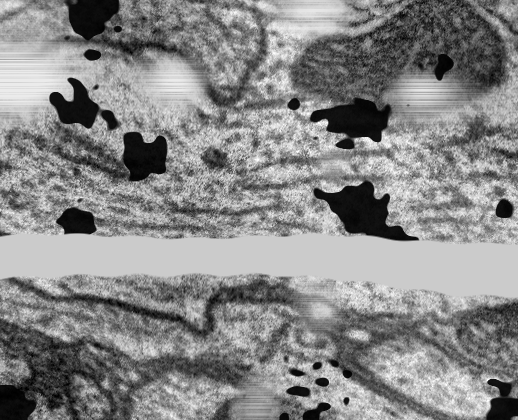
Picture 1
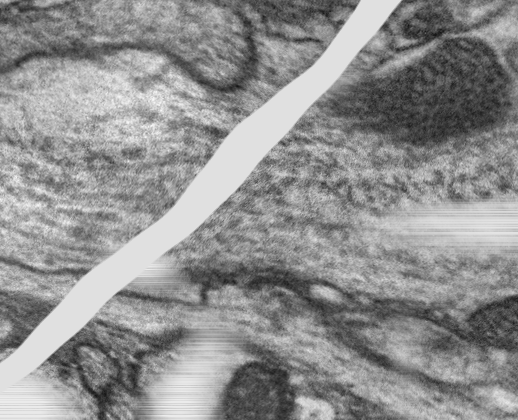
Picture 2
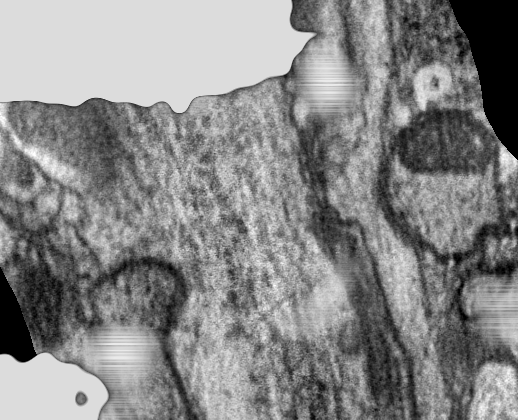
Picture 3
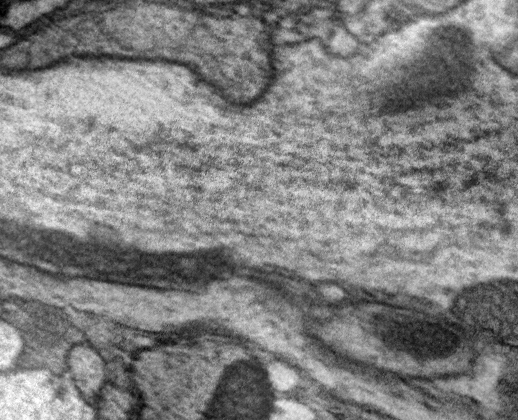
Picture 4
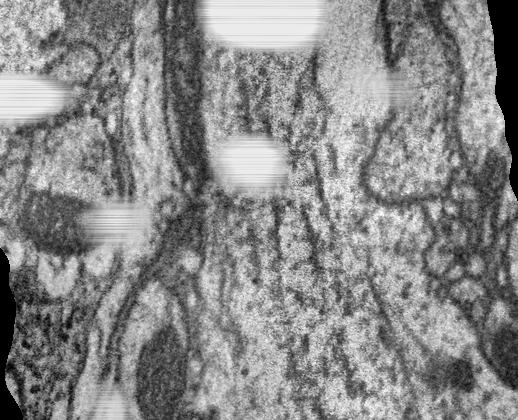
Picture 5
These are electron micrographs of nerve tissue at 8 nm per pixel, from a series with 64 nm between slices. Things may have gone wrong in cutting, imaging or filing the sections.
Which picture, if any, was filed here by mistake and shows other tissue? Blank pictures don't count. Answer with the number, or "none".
none

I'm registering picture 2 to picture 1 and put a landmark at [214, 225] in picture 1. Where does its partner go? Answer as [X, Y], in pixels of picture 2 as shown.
[212, 244]

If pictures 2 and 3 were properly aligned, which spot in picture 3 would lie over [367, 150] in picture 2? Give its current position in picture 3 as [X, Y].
[159, 165]

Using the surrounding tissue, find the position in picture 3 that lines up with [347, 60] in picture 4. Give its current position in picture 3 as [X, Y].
[85, 198]

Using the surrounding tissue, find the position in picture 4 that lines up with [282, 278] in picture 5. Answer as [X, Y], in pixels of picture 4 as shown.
[330, 199]

